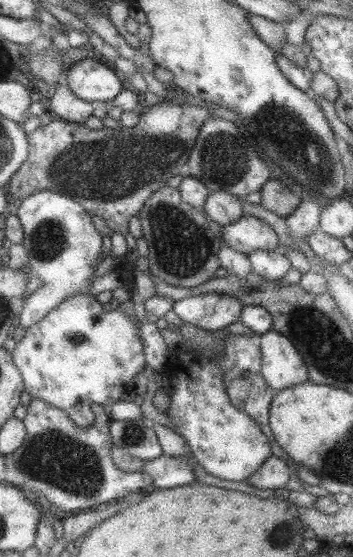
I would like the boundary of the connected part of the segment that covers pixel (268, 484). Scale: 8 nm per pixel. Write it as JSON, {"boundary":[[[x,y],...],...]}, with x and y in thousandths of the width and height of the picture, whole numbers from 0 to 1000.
{"boundary":[[[765,815],[759,824],[694,864],[708,876],[793,878],[807,876],[824,855],[807,828]]]}

